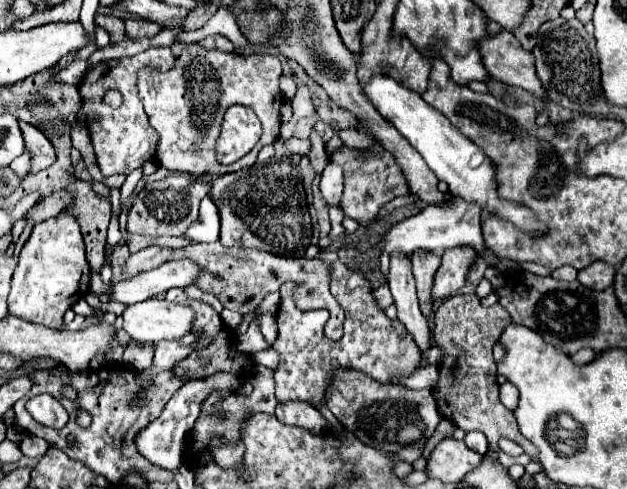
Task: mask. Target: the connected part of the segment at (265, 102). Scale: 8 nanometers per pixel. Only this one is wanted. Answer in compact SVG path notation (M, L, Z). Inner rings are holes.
M190 45L176 59L174 69L166 73L144 75L140 73L138 93L144 103L144 111L150 125L160 135L156 159L168 171L182 171L190 175L224 175L256 163L258 151L274 143L280 135L280 107L284 103L278 81L282 77L282 67L274 55L228 55L216 49L204 49L200 45ZM232 105L250 107L262 123L262 137L256 147L236 163L222 165L216 161L214 145L220 135L222 115Z

